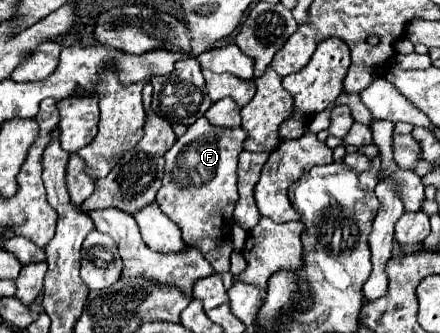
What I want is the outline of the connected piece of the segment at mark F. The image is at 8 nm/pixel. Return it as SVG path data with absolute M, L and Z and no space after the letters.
M199 118L187 128L187 134L177 138L165 154L165 176L157 204L179 224L187 246L197 248L215 272L229 272L229 258L233 252L231 228L233 208L239 200L237 192L237 156L247 138L243 128L221 128Z

